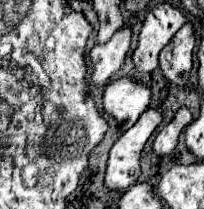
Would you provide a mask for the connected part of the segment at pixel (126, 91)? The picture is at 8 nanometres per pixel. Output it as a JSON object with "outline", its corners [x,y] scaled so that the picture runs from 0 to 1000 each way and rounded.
{"outline":[[[583,373],[525,402],[505,440],[505,536],[583,593],[613,632],[672,584],[691,536],[730,507],[740,421],[652,392],[652,373]]]}

